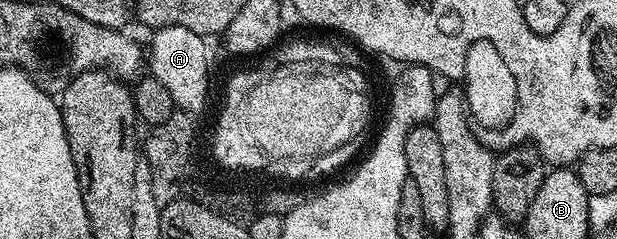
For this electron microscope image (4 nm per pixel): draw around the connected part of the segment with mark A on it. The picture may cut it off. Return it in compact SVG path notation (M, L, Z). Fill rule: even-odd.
M165 26L149 35L148 68L153 77L158 78L171 93L175 107L191 116L206 106L206 93L210 90L210 62L206 59L206 42L203 35L179 26Z

